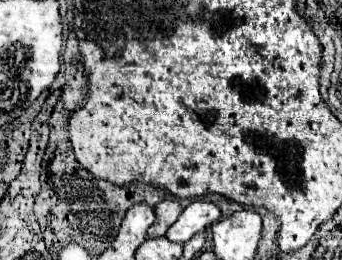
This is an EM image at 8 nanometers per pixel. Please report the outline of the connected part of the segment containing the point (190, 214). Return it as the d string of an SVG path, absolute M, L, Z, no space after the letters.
M196 200L182 210L180 218L168 228L166 238L172 242L178 242L178 244L184 244L194 234L204 232L206 226L210 226L218 218L220 218L218 206L214 206L212 202L206 202L206 200Z

